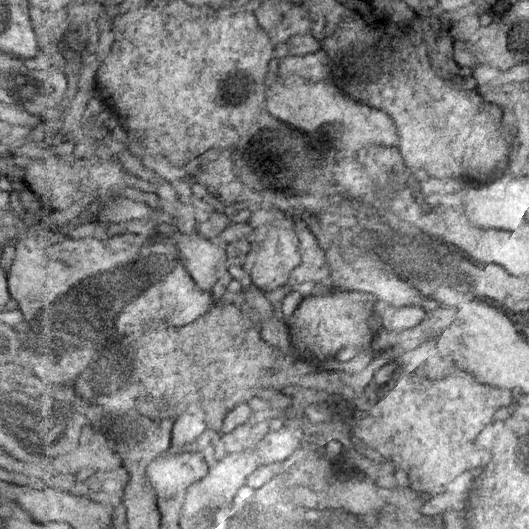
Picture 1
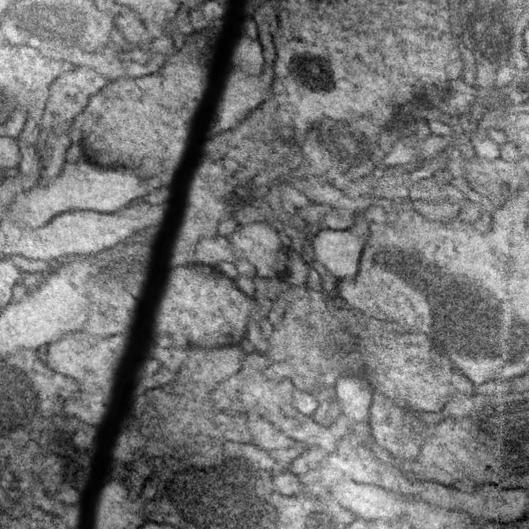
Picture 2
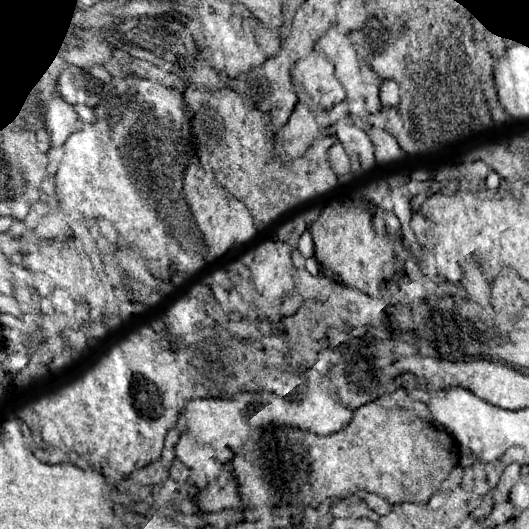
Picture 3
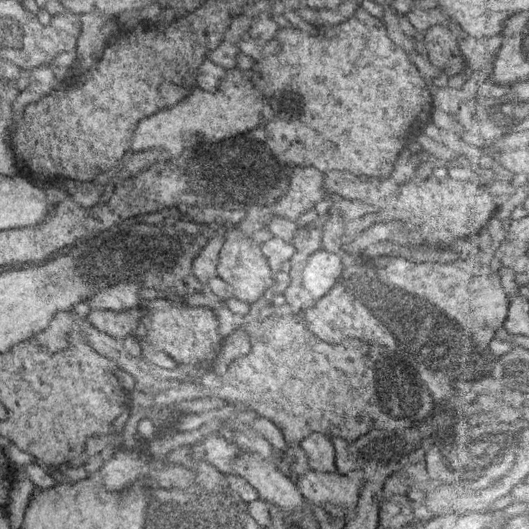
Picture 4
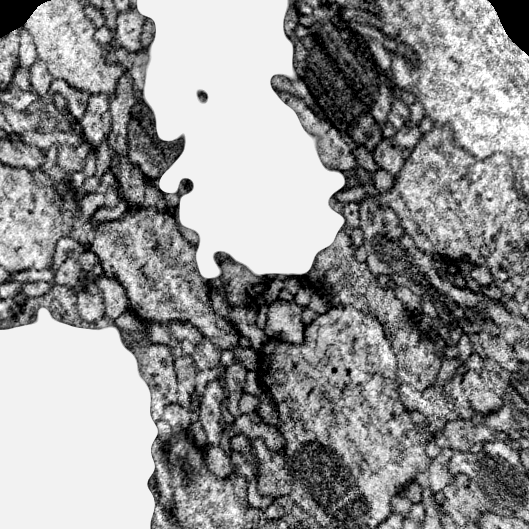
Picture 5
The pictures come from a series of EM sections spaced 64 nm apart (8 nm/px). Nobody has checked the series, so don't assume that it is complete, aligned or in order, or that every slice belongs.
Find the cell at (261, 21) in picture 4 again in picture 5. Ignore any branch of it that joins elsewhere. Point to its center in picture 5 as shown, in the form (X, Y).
(407, 136)

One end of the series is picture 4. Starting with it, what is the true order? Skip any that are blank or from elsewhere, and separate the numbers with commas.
4, 1, 3, 2, 5

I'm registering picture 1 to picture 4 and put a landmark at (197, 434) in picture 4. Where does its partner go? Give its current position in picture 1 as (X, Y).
(309, 424)

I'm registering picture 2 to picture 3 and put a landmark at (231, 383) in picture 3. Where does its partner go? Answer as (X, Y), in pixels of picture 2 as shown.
(245, 129)

